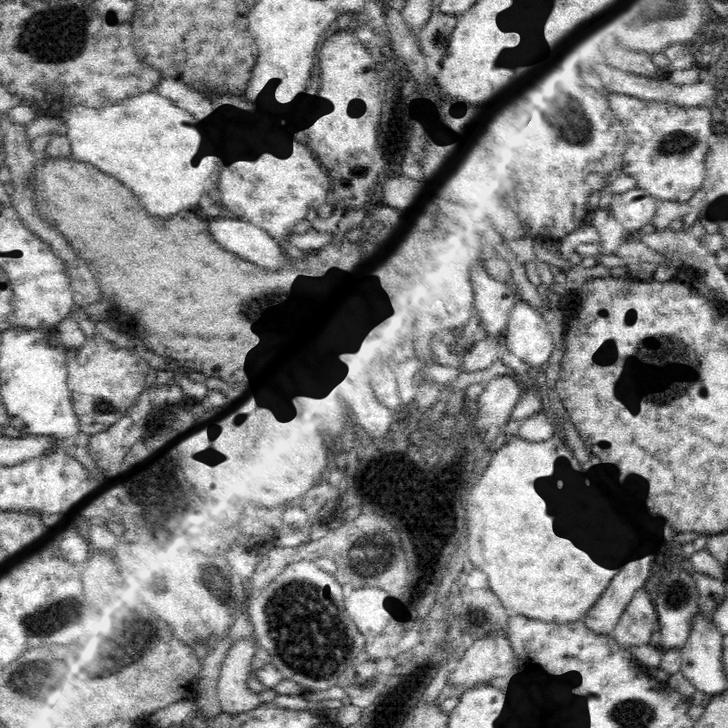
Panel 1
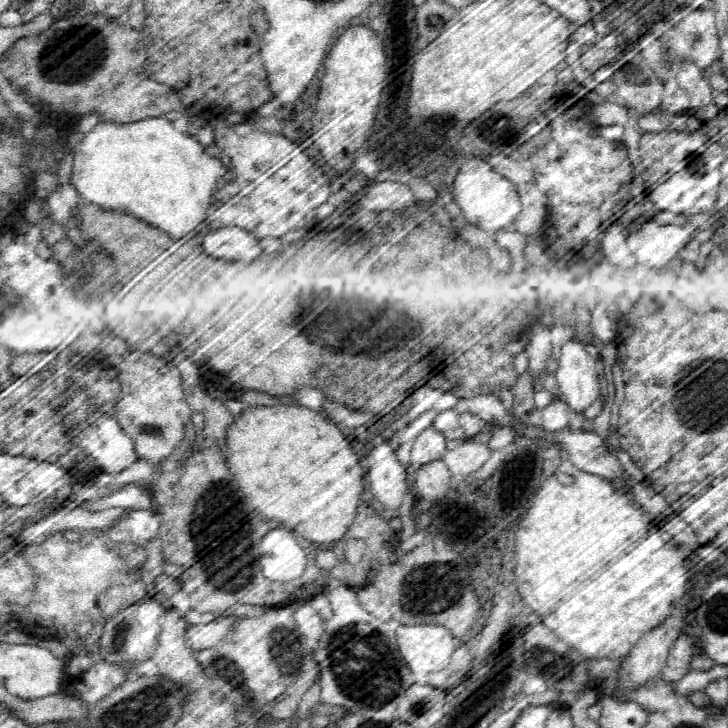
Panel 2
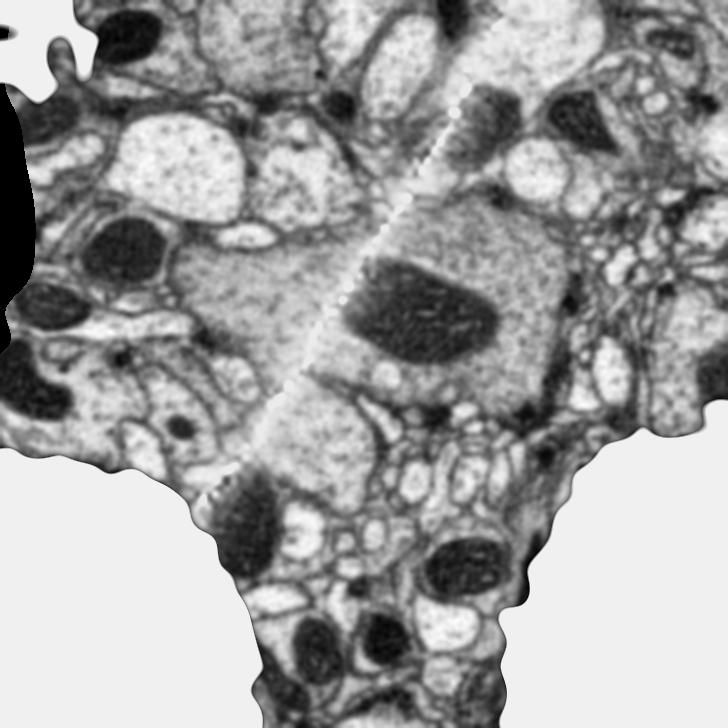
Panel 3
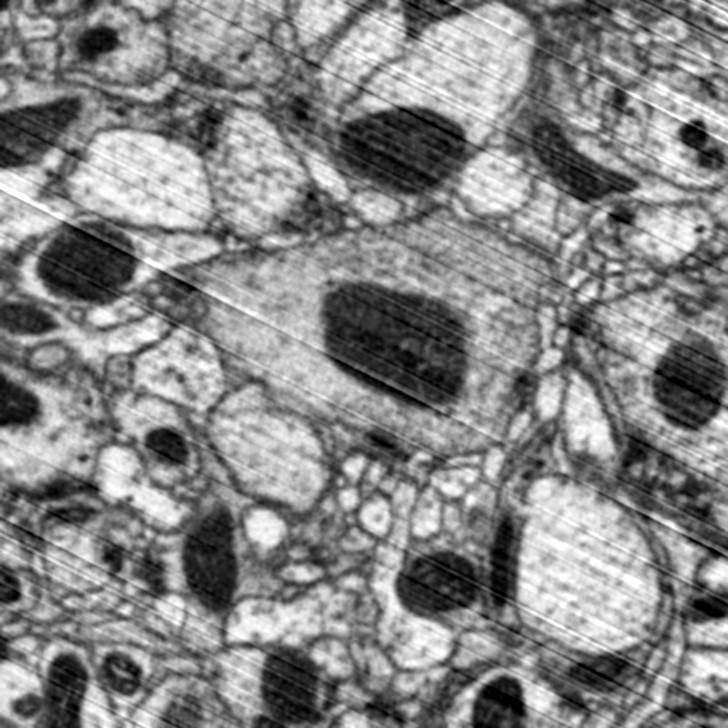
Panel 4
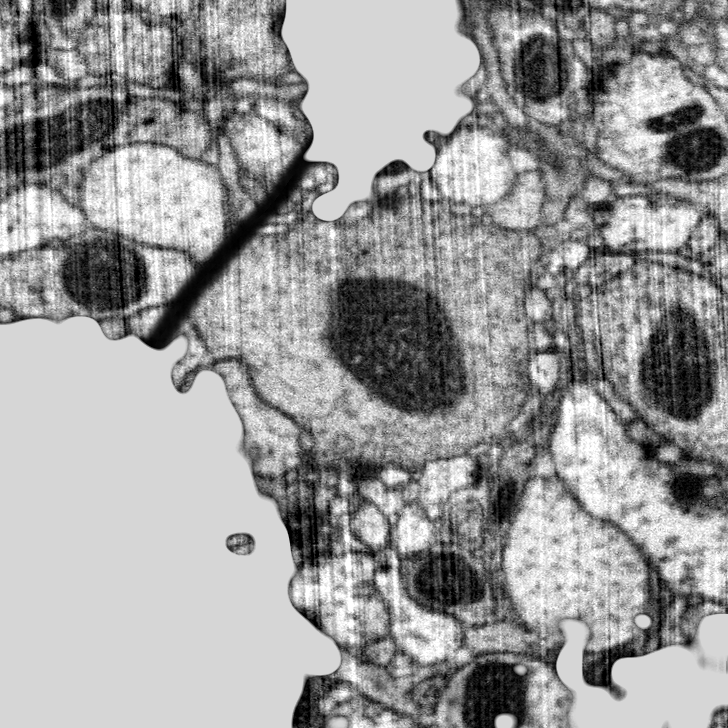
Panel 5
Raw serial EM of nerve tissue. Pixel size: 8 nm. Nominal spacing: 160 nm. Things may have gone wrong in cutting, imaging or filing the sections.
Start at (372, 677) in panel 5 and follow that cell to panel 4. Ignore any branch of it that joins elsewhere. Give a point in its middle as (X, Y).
(328, 653)

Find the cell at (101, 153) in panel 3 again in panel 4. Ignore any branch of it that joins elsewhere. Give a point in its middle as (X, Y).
(16, 208)

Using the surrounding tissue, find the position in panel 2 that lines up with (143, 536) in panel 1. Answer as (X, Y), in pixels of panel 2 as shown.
(209, 573)

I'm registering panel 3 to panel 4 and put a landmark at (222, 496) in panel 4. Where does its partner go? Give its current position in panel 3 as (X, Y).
(256, 471)

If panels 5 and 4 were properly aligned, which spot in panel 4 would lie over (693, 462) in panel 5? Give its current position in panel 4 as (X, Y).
(696, 464)

